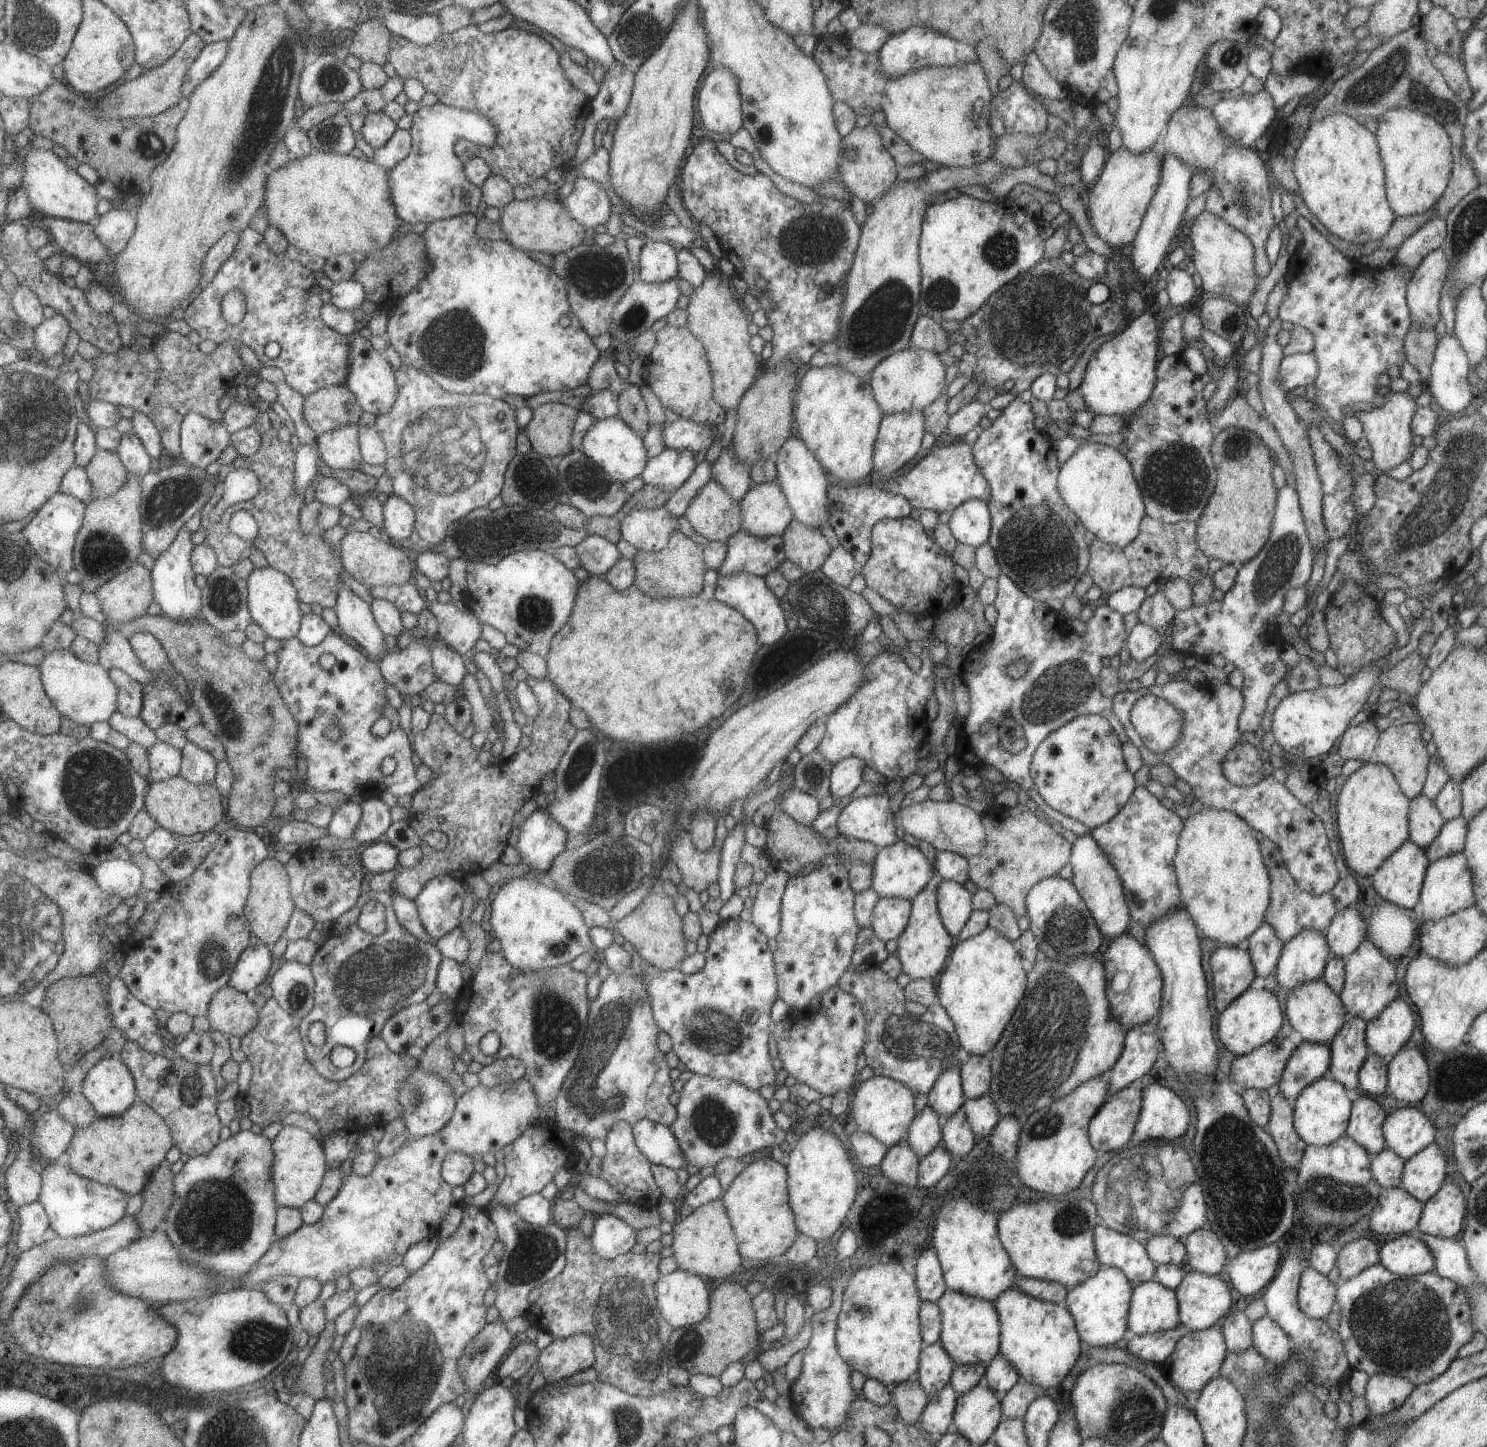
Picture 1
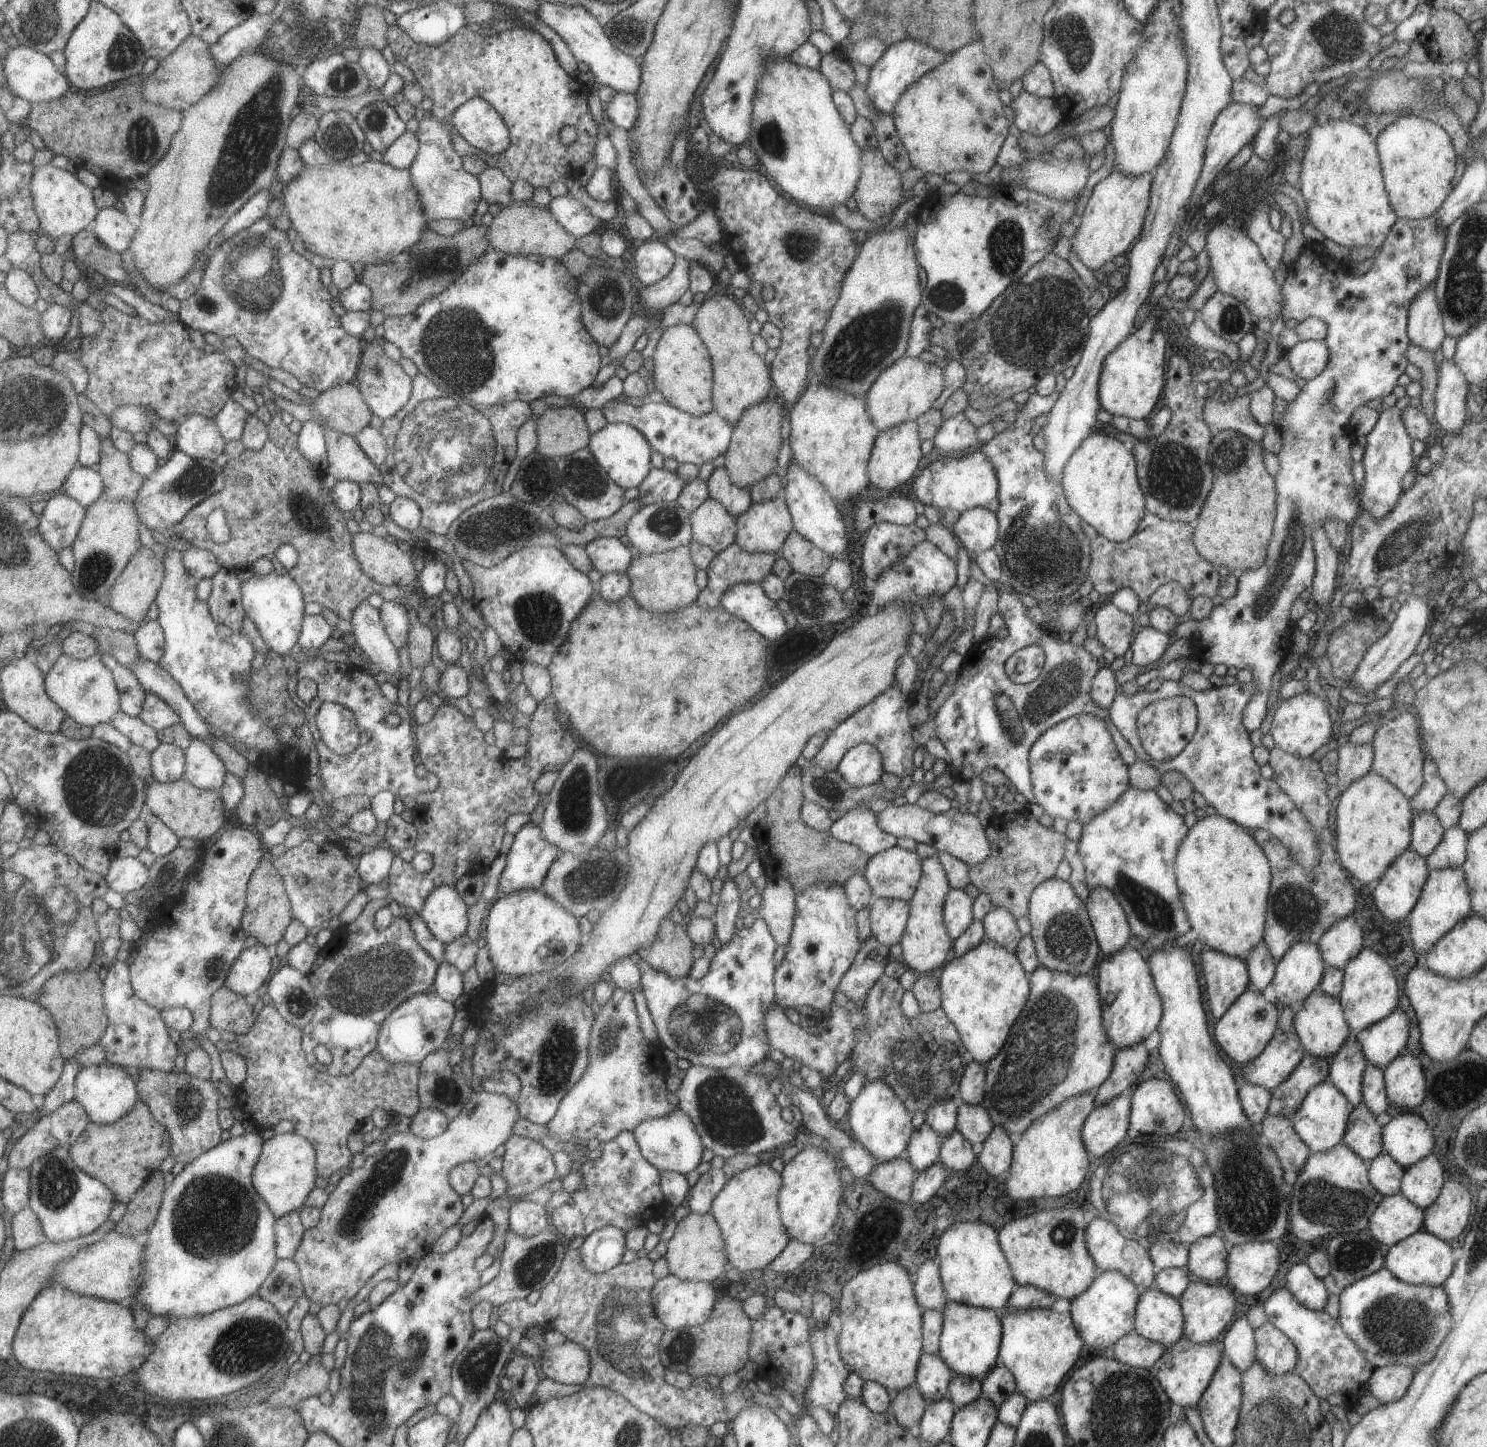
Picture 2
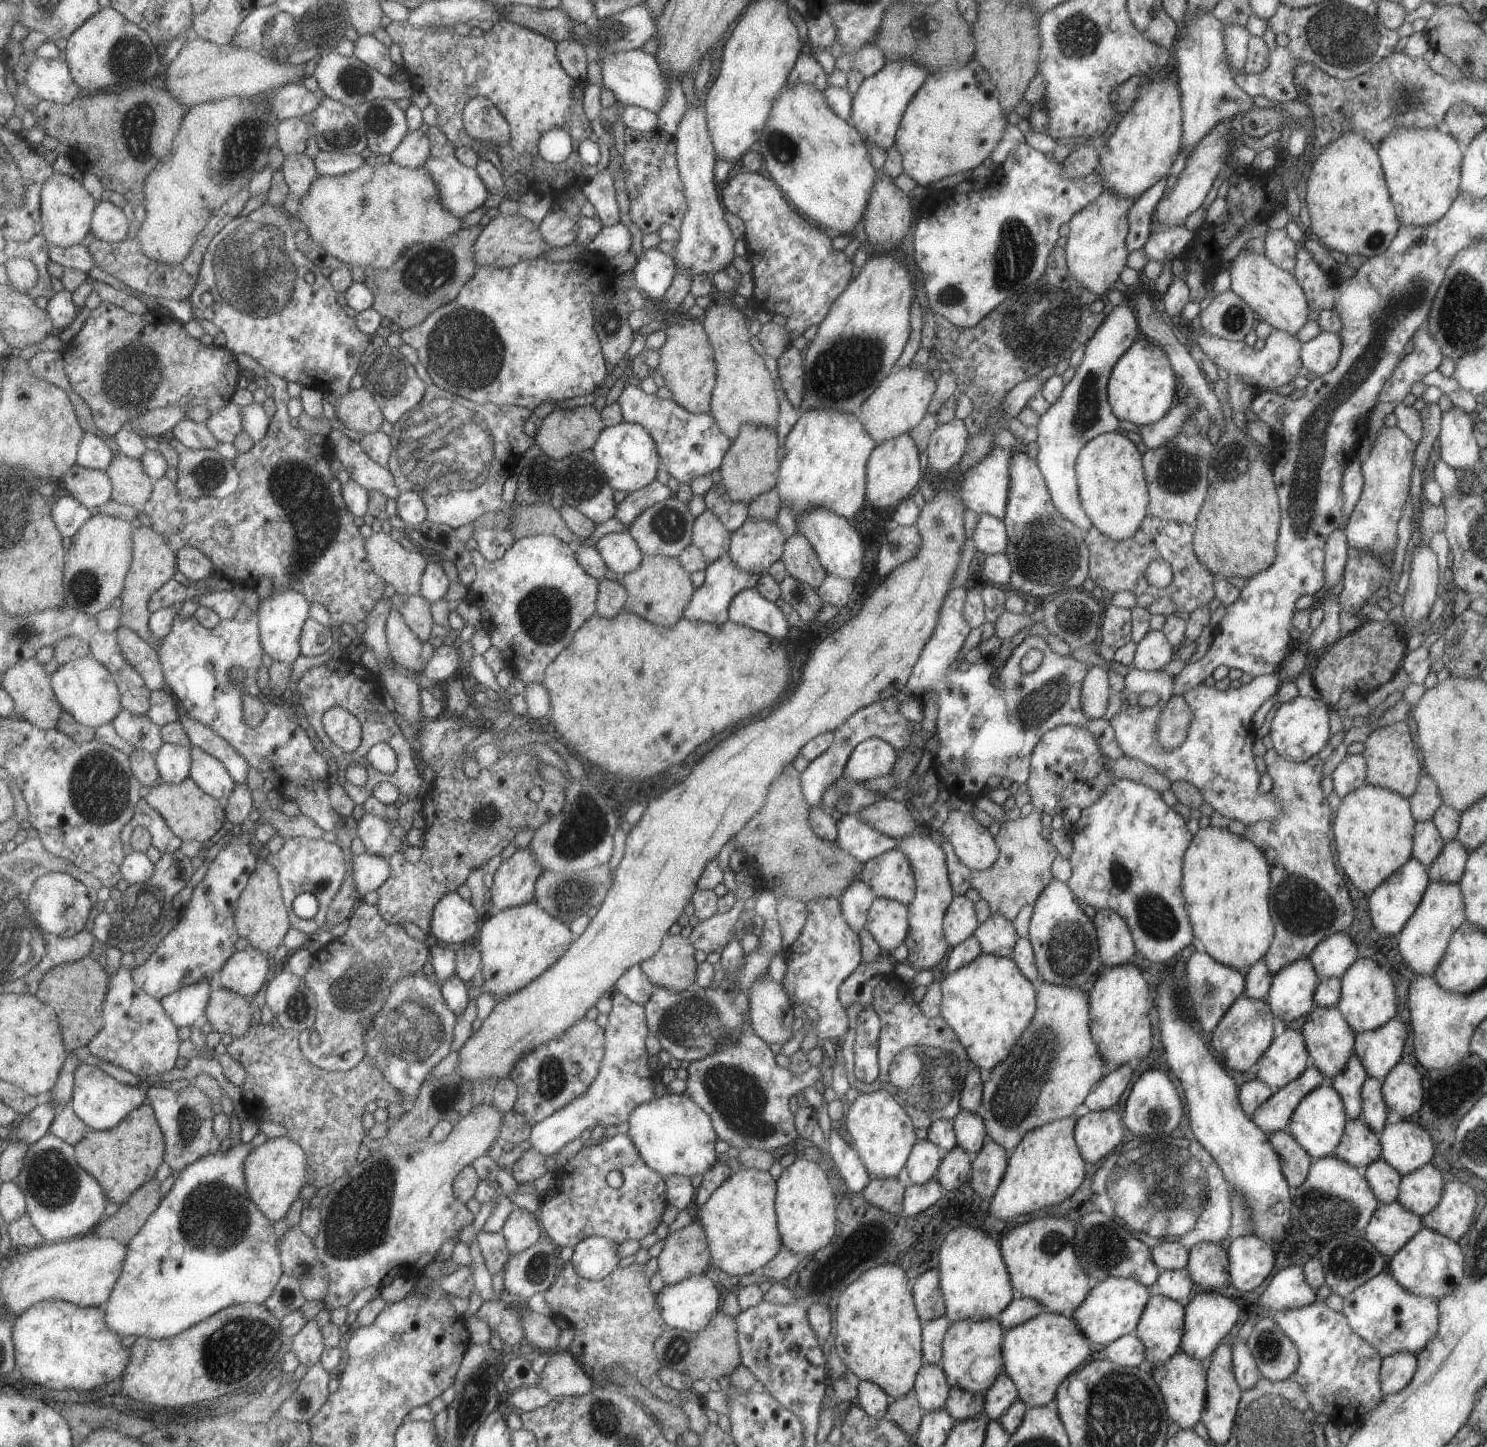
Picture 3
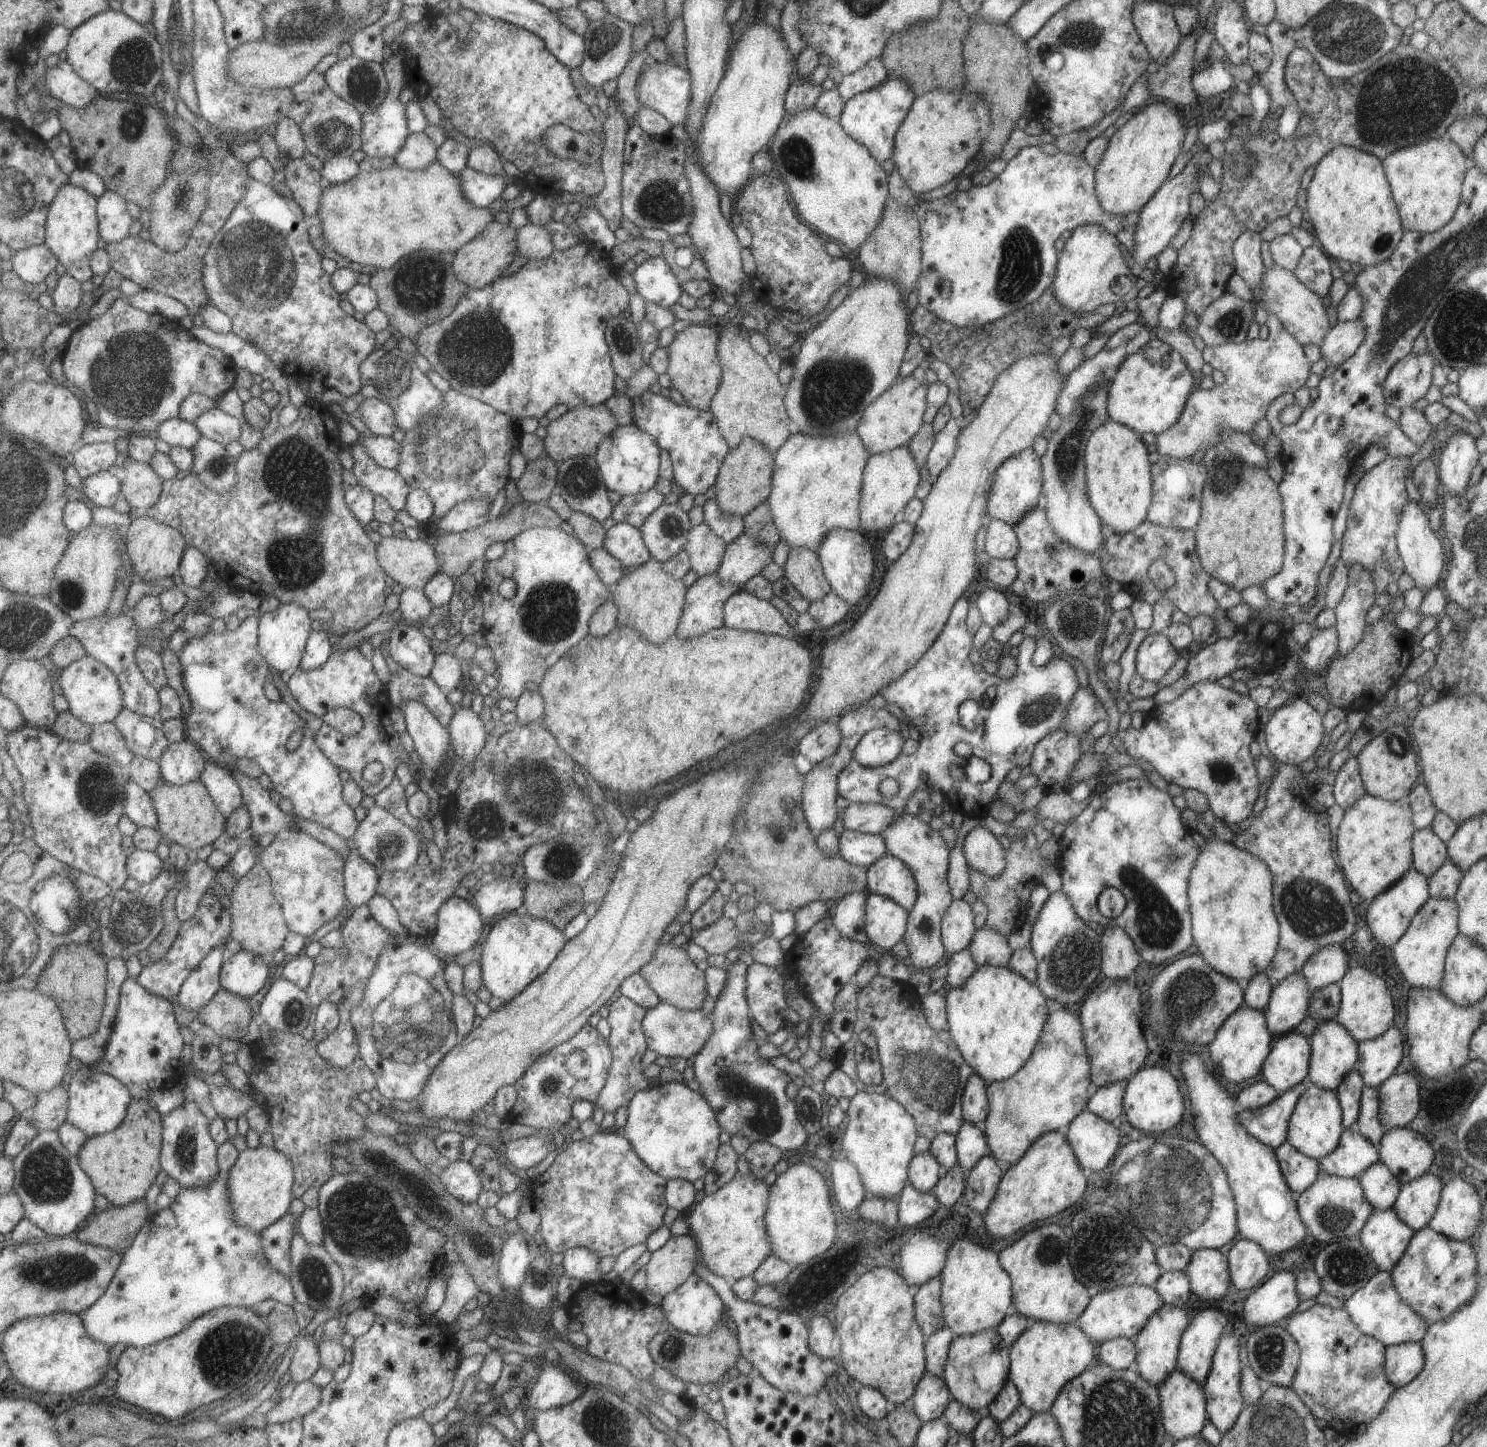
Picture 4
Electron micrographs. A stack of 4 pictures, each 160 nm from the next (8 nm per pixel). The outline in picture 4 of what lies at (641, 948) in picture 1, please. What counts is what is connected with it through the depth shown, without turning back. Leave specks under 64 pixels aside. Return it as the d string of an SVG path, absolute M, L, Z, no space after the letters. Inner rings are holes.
M672 943L659 945L653 958L638 970L645 982L653 989L660 1001L668 1002L674 1007L686 1011L701 1009L703 998L707 994L702 970L699 970L686 953L685 945Z

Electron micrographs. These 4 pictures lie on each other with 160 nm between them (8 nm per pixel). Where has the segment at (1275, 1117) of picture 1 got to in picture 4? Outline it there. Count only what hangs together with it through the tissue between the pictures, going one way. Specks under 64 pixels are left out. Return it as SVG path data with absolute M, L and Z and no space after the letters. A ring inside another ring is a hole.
M1283 1141L1274 1150L1279 1168L1293 1194L1309 1186L1320 1171L1318 1161L1301 1154L1289 1141Z

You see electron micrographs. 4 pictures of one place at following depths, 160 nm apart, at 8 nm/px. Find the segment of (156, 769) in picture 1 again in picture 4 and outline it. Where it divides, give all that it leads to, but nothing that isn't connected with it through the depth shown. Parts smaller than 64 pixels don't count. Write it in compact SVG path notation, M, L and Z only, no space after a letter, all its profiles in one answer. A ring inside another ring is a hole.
M187 741L170 743L159 760L163 781L183 786L199 779L207 764L207 758L200 747L197 748Z

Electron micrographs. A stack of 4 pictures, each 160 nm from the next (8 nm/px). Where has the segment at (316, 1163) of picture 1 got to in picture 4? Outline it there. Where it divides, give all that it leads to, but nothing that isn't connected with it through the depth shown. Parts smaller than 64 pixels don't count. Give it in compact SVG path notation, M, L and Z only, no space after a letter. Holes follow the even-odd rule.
M261 1145L256 1149L248 1147L239 1152L239 1157L228 1174L234 1217L238 1223L262 1232L289 1214L291 1202L295 1200L296 1168L288 1154L275 1146Z

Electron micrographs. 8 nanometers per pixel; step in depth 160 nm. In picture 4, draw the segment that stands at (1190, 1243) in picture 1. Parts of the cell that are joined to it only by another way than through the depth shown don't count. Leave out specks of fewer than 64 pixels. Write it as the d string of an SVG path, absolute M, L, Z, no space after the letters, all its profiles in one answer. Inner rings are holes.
M1197 1249L1192 1251L1185 1273L1190 1280L1190 1289L1203 1300L1217 1300L1229 1286L1230 1274L1226 1257L1219 1249Z

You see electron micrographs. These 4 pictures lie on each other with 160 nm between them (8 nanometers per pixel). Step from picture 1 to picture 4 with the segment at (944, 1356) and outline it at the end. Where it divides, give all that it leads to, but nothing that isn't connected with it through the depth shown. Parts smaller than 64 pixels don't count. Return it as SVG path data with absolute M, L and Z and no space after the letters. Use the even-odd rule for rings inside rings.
M925 1371L917 1381L910 1399L913 1412L919 1417L919 1420L932 1421L943 1418L950 1398L945 1381Z

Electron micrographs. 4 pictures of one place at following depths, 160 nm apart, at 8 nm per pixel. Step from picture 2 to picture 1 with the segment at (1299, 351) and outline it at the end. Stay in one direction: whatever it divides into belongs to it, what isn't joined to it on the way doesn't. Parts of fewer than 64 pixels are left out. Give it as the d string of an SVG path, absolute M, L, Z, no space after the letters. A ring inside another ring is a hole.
M1312 352L1295 353L1288 357L1282 357L1276 381L1282 391L1288 392L1293 388L1307 386L1314 382L1317 371L1318 364Z

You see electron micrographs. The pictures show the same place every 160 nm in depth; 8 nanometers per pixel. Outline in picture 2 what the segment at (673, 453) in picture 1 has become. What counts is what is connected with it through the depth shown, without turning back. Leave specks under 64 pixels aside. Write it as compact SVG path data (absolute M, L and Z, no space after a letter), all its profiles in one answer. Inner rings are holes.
M652 467L638 484L636 498L642 502L642 506L661 501L675 501L683 485L675 471Z

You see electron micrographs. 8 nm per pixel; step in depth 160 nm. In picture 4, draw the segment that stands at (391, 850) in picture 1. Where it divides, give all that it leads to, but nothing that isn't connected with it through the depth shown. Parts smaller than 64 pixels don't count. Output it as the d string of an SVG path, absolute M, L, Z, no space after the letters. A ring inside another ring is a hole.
M354 851L346 858L344 866L346 895L353 908L367 905L375 896L380 883L378 868Z

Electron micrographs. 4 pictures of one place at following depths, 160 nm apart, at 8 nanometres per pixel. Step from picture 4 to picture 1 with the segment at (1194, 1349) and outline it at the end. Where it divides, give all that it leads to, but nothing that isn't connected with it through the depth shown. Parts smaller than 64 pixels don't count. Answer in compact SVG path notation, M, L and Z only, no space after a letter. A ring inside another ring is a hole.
M1189 1270L1174 1290L1180 1324L1193 1333L1200 1333L1223 1317L1231 1304L1227 1283L1218 1275Z

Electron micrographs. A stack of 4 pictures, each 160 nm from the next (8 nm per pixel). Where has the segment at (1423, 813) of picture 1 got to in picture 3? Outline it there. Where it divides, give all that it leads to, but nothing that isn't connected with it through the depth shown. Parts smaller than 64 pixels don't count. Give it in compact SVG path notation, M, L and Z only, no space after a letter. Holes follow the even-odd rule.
M1432 819L1414 824L1412 856L1425 868L1440 853L1444 843Z

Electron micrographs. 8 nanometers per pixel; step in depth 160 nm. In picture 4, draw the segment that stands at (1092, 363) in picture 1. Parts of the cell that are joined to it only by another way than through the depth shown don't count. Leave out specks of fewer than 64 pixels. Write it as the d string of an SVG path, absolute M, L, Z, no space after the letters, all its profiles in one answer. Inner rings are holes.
M1153 335L1141 348L1125 357L1109 380L1108 418L1138 434L1151 432L1156 435L1177 420L1189 388L1196 382L1197 377L1185 366L1181 355Z

